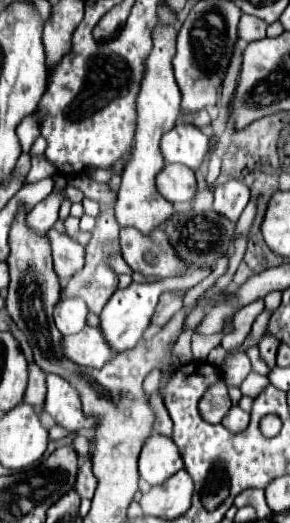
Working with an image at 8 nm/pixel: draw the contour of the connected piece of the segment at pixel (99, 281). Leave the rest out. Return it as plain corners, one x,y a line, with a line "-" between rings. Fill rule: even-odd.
103,209
99,213
99,217
97,217
97,227
95,227
93,237
91,237
91,241
87,245
87,263
85,263
85,267
79,273
75,273
69,279
69,283
65,287
65,295
67,297
81,297
87,303
89,311
93,311
97,315
101,313
101,309
105,307
105,303
109,301
109,297
117,289
117,273
109,265
109,255
121,251
121,247
119,247
119,229
121,227
115,221
113,209

